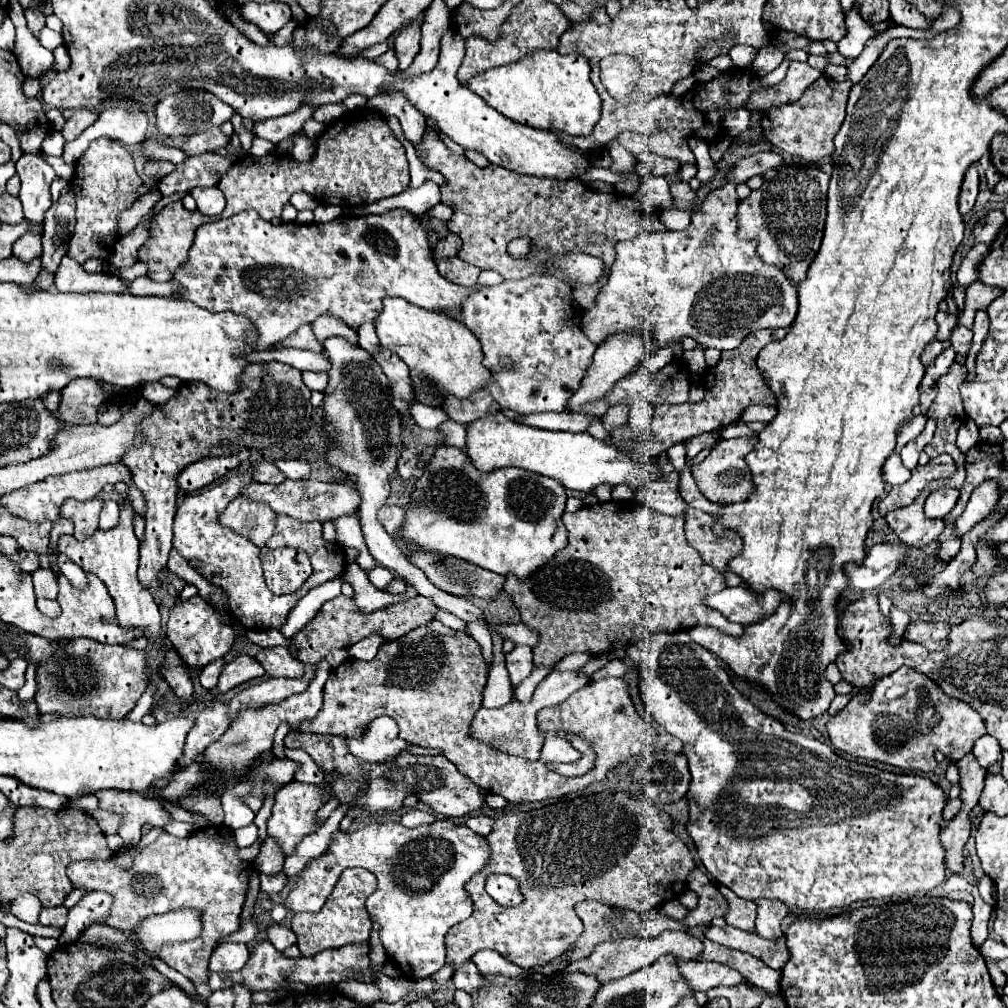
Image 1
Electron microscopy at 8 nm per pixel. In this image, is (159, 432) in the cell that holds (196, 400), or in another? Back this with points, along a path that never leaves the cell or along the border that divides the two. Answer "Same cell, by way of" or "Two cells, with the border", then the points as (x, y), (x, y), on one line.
Same cell, by way of (176, 428)

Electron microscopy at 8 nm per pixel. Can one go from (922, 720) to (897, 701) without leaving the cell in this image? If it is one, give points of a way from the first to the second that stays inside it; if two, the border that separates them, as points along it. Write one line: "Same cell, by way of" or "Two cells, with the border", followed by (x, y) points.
Same cell, by way of (909, 717)

